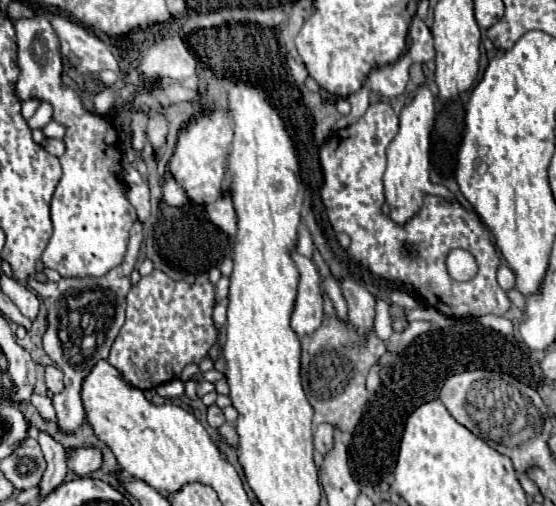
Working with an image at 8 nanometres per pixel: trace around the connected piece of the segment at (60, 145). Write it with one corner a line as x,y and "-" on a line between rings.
50,138
50,140
44,140
42,142
42,146
50,152
50,154
54,154
54,156
62,156
64,152
66,152
66,146
64,146
64,142
62,140
58,140
58,138

